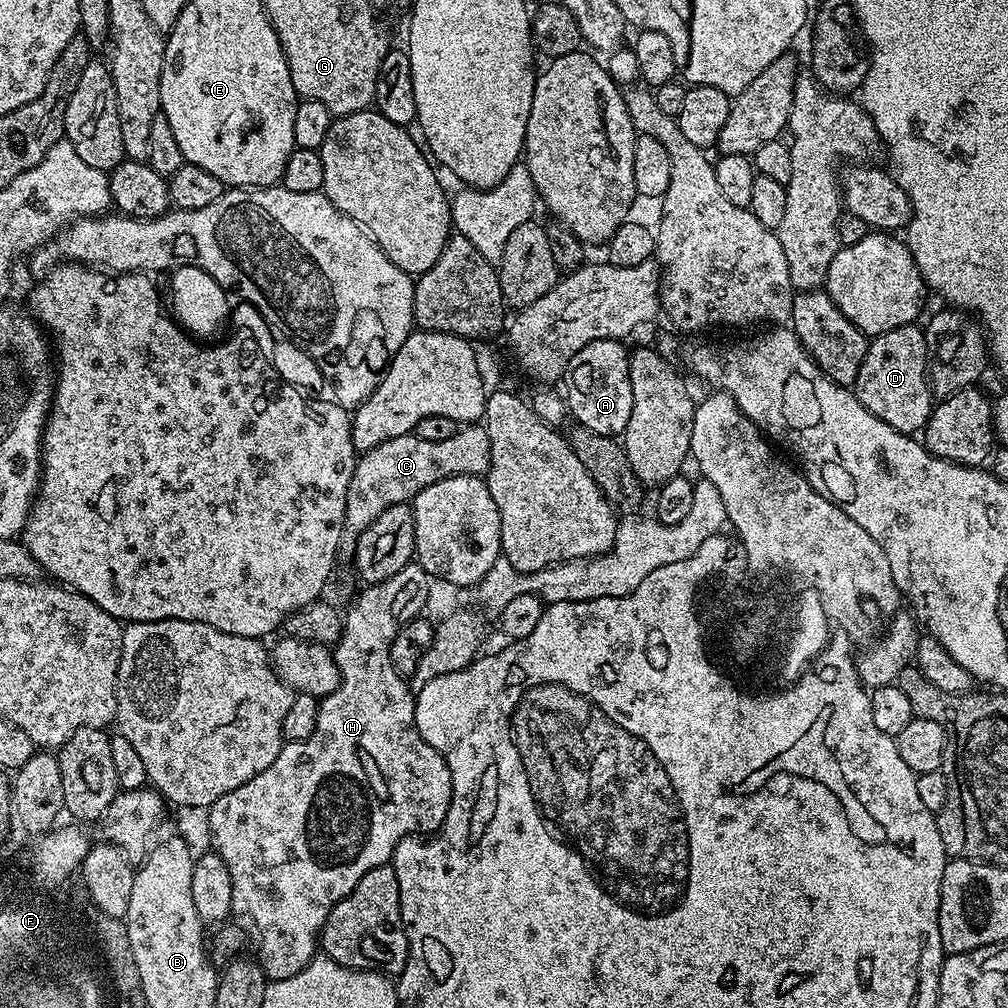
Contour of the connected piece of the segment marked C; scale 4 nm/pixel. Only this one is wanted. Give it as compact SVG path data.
M473 422L457 427L452 437L442 442L427 440L409 434L390 438L382 446L374 446L357 459L350 486L346 490L346 518L338 553L341 561L355 561L356 543L360 535L386 510L395 504L406 504L413 500L426 486L442 482L451 476L483 477L490 466L490 438L483 423Z

